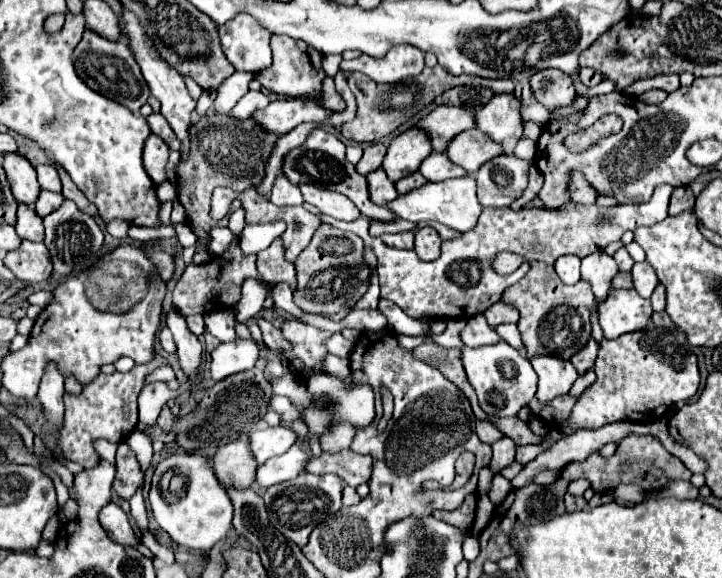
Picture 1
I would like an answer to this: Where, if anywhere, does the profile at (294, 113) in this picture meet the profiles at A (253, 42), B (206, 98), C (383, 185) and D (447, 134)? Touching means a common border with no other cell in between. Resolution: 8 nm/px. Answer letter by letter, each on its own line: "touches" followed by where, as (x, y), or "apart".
A: apart
B: apart
C: apart
D: apart

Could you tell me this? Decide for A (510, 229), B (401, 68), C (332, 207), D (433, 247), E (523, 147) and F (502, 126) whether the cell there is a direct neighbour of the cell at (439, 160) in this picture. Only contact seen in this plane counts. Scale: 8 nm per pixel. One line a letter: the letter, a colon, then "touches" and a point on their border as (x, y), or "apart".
A: apart
B: apart
C: apart
D: apart
E: apart
F: apart

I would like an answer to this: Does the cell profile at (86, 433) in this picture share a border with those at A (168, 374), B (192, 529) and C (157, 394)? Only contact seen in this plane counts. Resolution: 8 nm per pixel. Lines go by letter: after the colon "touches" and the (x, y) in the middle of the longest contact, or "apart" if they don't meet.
A: touches (152, 371)
B: apart
C: touches (136, 404)

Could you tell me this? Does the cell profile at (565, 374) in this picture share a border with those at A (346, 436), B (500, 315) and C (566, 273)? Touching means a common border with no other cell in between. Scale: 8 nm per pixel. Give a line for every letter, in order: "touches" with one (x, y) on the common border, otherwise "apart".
A: apart
B: apart
C: apart

